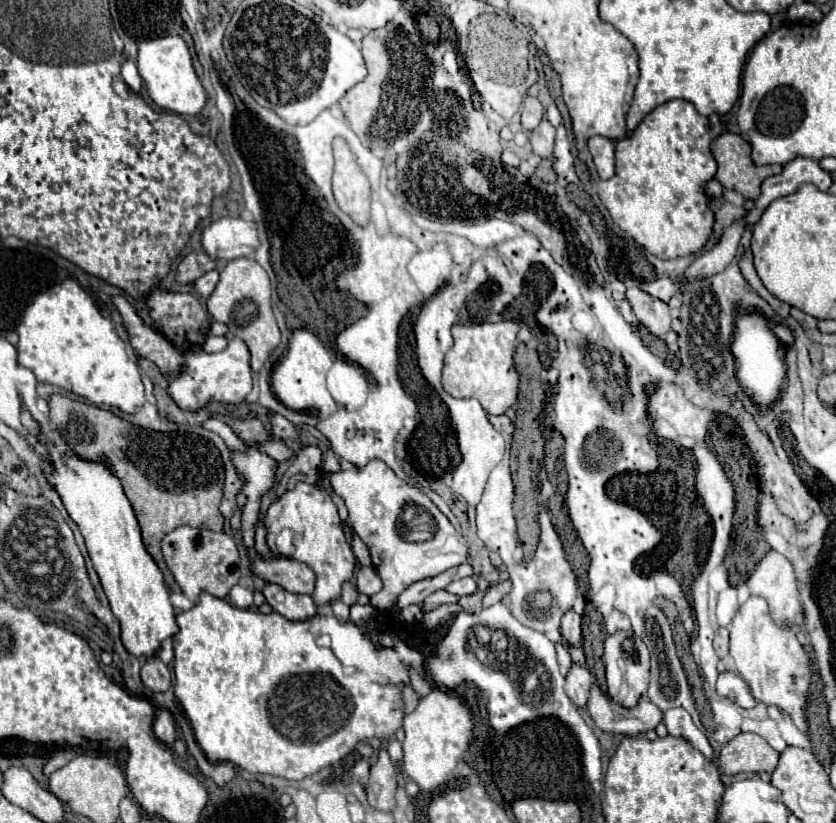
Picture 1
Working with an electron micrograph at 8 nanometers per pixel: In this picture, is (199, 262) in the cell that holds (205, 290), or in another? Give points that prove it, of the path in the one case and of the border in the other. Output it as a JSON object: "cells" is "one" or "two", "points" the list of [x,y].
{"cells":"two","points":[[193,283],[198,278],[200,278],[200,276],[206,274],[206,272],[209,272],[210,270],[219,269]]}

